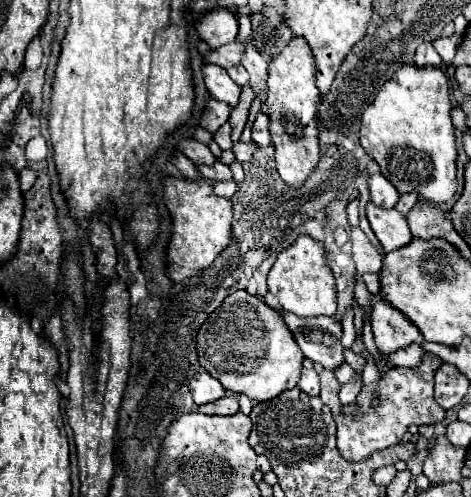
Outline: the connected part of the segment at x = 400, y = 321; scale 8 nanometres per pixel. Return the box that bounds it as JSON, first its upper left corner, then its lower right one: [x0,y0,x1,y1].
[371,300,423,356]

